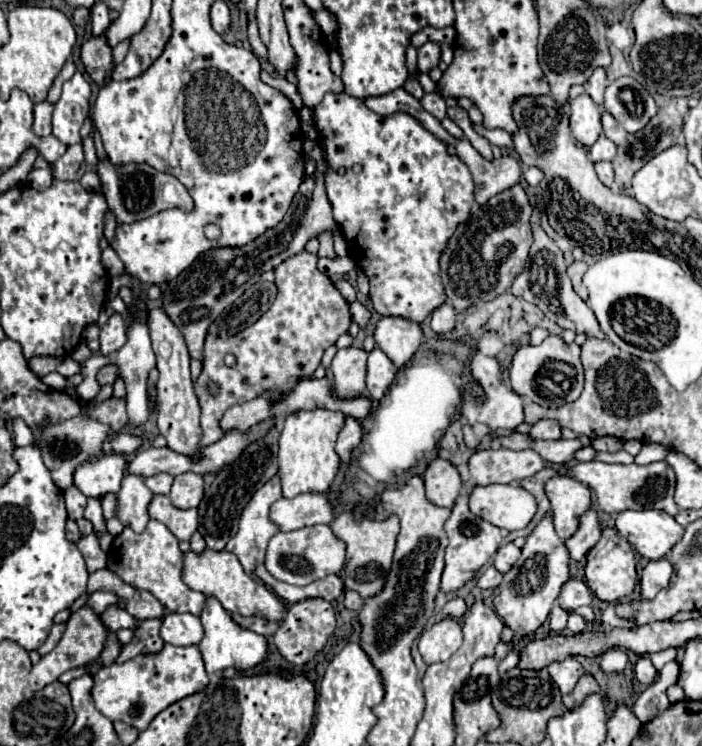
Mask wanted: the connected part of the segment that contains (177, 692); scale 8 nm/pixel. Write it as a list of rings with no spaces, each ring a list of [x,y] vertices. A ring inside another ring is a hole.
[[[166,644],[158,654],[136,656],[124,664],[112,664],[94,674],[92,696],[96,708],[110,720],[122,720],[136,730],[146,730],[148,724],[170,704],[202,692],[208,686],[202,654],[198,646],[172,646]]]

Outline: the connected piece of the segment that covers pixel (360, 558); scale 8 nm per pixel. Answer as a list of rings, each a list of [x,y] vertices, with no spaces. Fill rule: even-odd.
[[[344,512],[332,522],[330,528],[336,534],[336,538],[346,544],[346,564],[344,564],[344,580],[342,580],[344,586],[348,590],[358,592],[362,598],[368,598],[380,592],[380,588],[384,586],[384,576],[388,576],[390,566],[392,566],[396,536],[400,530],[396,516],[388,520],[364,518],[356,522],[354,512]]]

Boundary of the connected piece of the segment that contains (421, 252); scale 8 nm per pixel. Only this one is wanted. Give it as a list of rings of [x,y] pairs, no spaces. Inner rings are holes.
[[[328,92],[324,96],[314,108],[314,126],[318,132],[316,142],[324,150],[330,166],[324,184],[332,216],[352,252],[348,256],[370,280],[374,310],[380,316],[398,316],[420,324],[434,308],[446,302],[438,260],[458,224],[468,220],[474,204],[474,182],[468,166],[458,156],[450,156],[446,144],[428,132],[414,116],[406,112],[396,112],[392,116],[368,112],[362,100],[344,92]],[[354,166],[362,170],[354,172]],[[338,168],[346,168],[346,174],[338,176]]]

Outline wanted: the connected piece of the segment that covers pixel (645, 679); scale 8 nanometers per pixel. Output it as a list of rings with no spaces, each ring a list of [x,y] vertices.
[[[640,658],[638,660],[638,664],[636,664],[636,668],[634,668],[634,672],[636,672],[636,678],[642,682],[642,684],[652,684],[654,682],[654,678],[656,678],[656,668],[654,668],[654,664],[648,660],[648,658]]]

